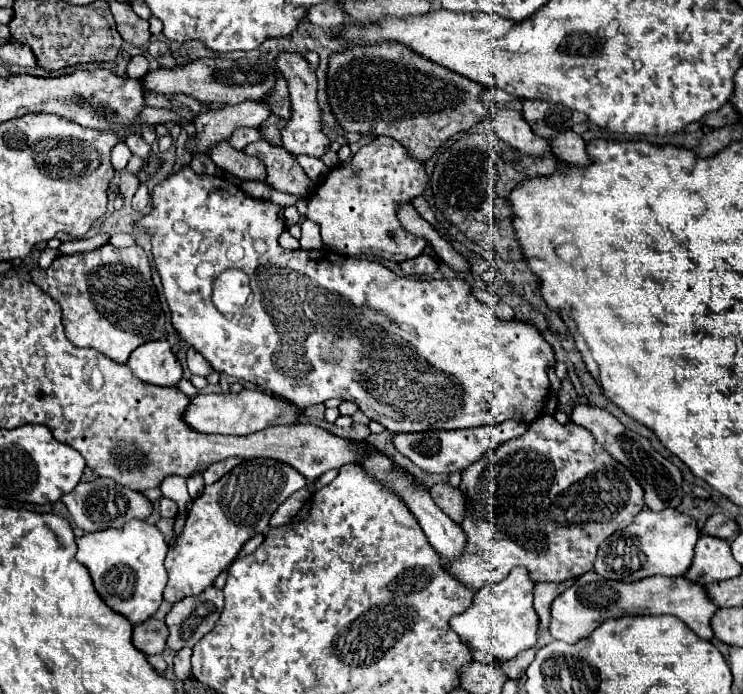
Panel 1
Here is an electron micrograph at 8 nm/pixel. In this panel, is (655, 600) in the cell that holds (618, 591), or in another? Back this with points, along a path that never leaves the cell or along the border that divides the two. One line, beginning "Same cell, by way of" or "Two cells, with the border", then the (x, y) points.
Same cell, by way of (637, 599)

